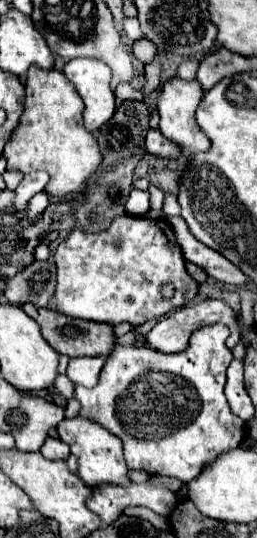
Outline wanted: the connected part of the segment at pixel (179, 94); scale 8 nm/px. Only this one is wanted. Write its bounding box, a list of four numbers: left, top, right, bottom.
[158,75,210,155]

